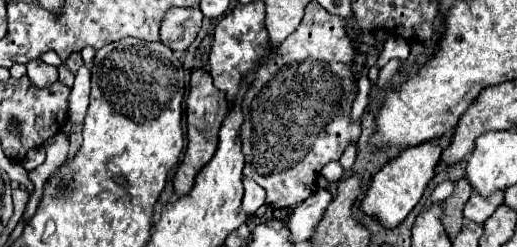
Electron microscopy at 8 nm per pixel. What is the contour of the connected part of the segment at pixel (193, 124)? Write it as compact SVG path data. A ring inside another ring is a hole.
M195 69L191 73L191 89L187 97L187 151L183 163L179 165L173 177L173 189L179 197L187 195L193 189L197 173L213 159L219 145L219 129L227 113L229 113L229 103L225 93L213 85L211 75L205 69Z

